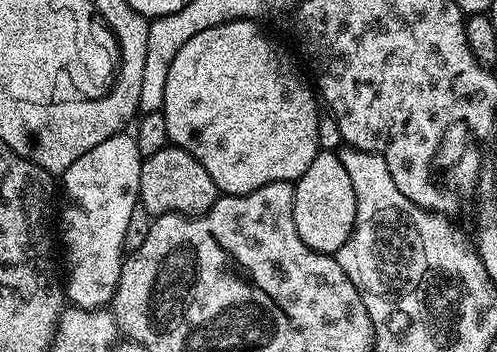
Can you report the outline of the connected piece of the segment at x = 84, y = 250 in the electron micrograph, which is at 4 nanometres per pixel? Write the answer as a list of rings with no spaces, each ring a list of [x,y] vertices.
[[[121,132],[78,156],[63,172],[68,203],[61,214],[59,211],[58,230],[64,233],[64,242],[68,245],[66,298],[73,307],[100,310],[112,301],[126,257],[126,224],[130,224],[130,216],[138,209],[143,163],[135,137]]]

